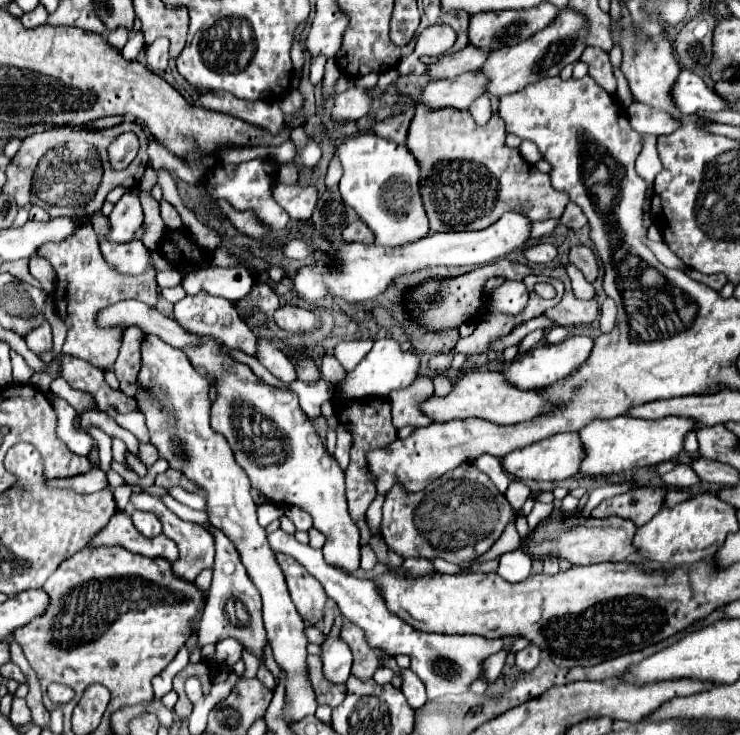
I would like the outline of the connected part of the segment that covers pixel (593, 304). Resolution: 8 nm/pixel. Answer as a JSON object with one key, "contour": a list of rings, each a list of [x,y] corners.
{"contour":[[[593,299],[593,301],[585,301],[585,305],[589,307],[585,307],[585,309],[581,309],[581,305],[583,303],[575,303],[575,305],[571,305],[571,307],[567,307],[567,309],[551,309],[549,313],[545,313],[547,317],[551,317],[557,325],[583,325],[583,323],[591,323],[591,321],[595,321],[595,317],[599,315],[599,305],[597,305],[597,301]]]}

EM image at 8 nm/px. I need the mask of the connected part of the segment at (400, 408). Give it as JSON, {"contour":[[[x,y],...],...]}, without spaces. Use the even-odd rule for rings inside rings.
{"contour":[[[417,375],[417,379],[405,389],[391,391],[387,399],[391,403],[393,425],[402,428],[407,425],[427,423],[425,415],[419,413],[419,405],[421,405],[421,399],[425,399],[425,395],[431,395],[431,393],[433,393],[433,383],[429,375]]]}

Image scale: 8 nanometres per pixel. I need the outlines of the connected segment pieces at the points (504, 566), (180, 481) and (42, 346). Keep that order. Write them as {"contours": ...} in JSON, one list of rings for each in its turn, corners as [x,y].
{"contours":[[[[515,549],[505,555],[501,555],[497,573],[510,583],[519,583],[529,577],[531,573],[531,559],[525,555],[525,551]]],[[[167,469],[165,473],[157,475],[155,485],[161,485],[161,487],[181,485],[181,487],[183,487],[183,489],[187,489],[187,491],[199,491],[199,489],[197,489],[193,483],[189,483],[189,479],[185,479],[185,475],[181,475],[179,471],[173,471],[173,469]]],[[[45,319],[39,327],[31,329],[27,335],[25,335],[25,341],[27,341],[27,347],[33,351],[33,353],[41,353],[41,351],[49,351],[51,349],[51,325],[49,321]]]]}

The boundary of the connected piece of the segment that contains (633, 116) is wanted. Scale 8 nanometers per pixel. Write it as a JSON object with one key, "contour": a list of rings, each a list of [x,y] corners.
{"contour":[[[639,101],[627,109],[627,115],[631,119],[631,127],[641,135],[661,137],[673,133],[681,125],[679,119],[669,119],[667,111],[659,111],[659,109],[653,111],[649,105]]]}

